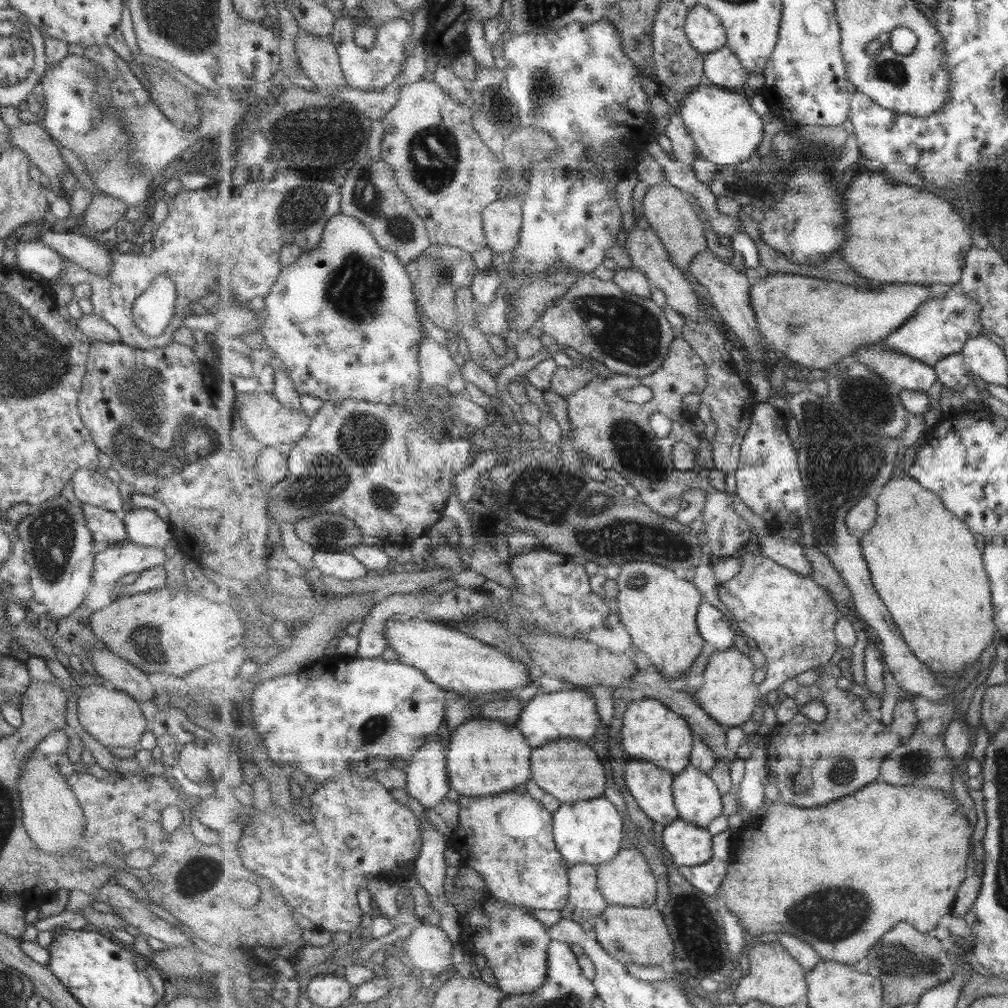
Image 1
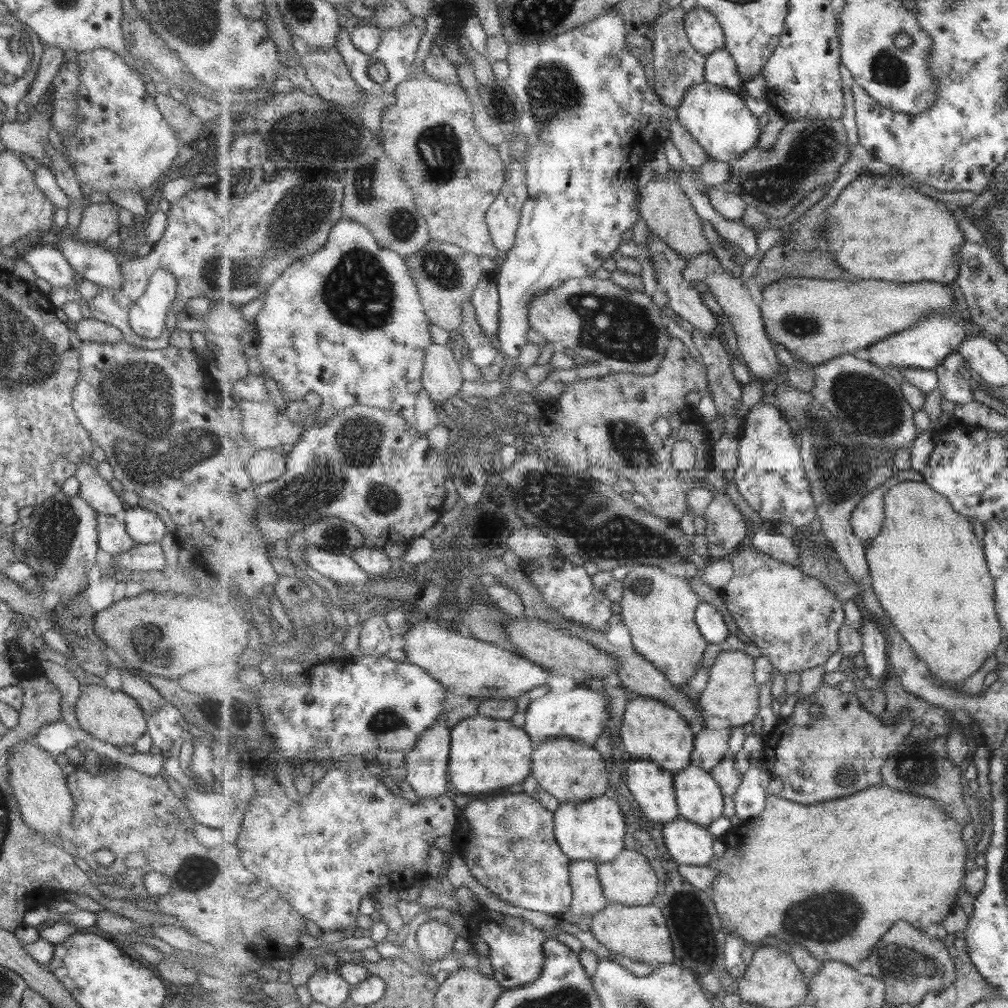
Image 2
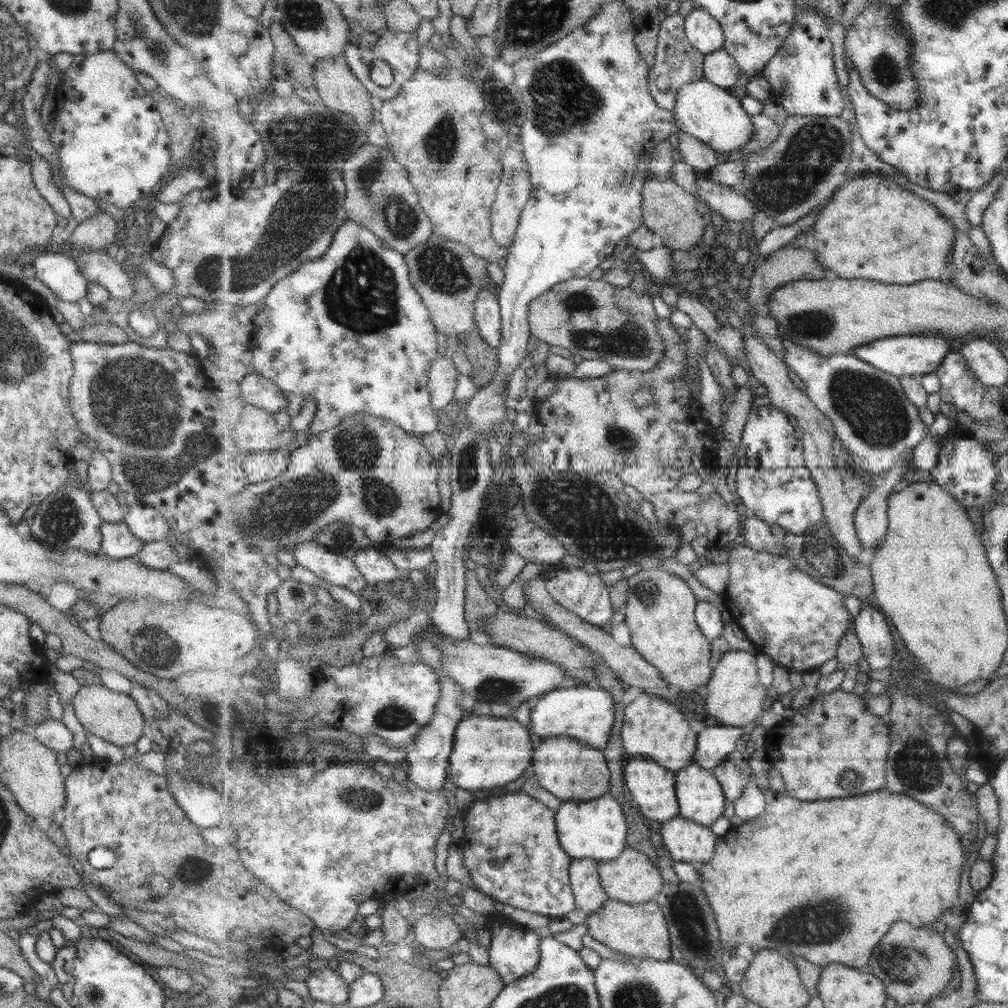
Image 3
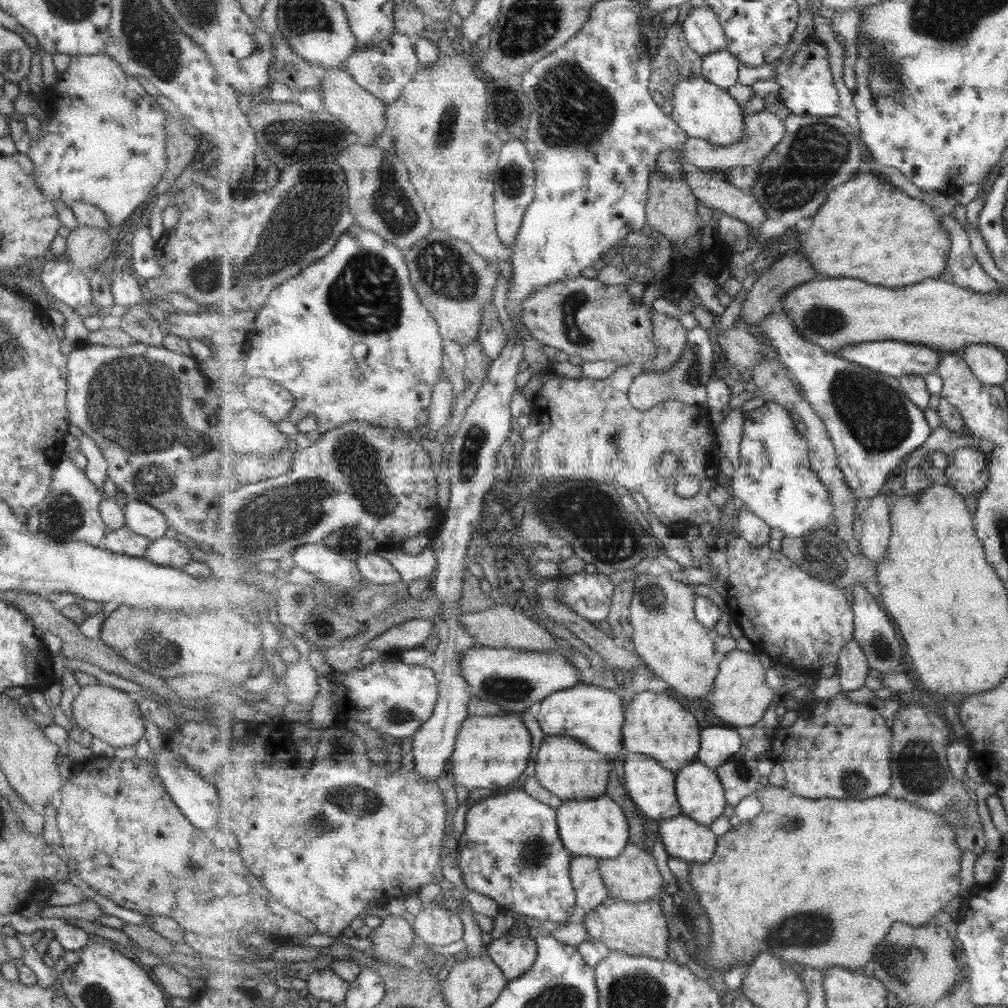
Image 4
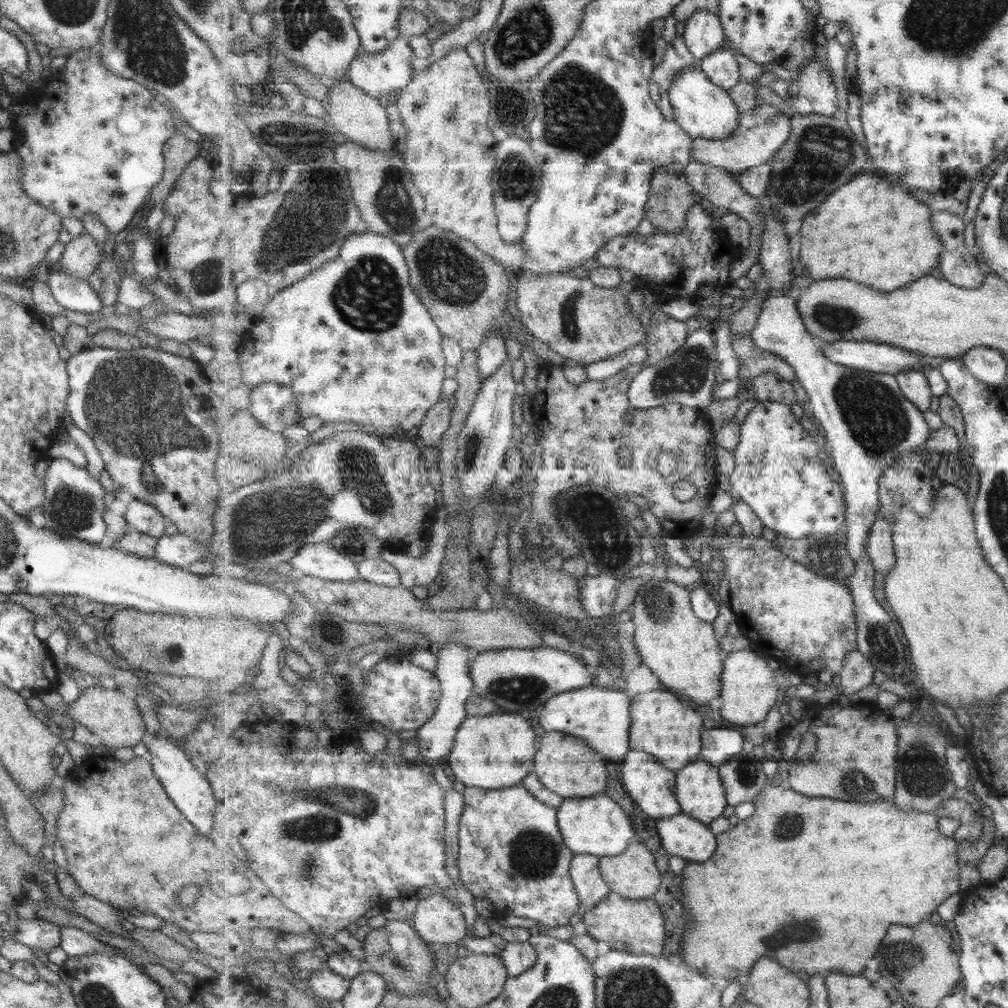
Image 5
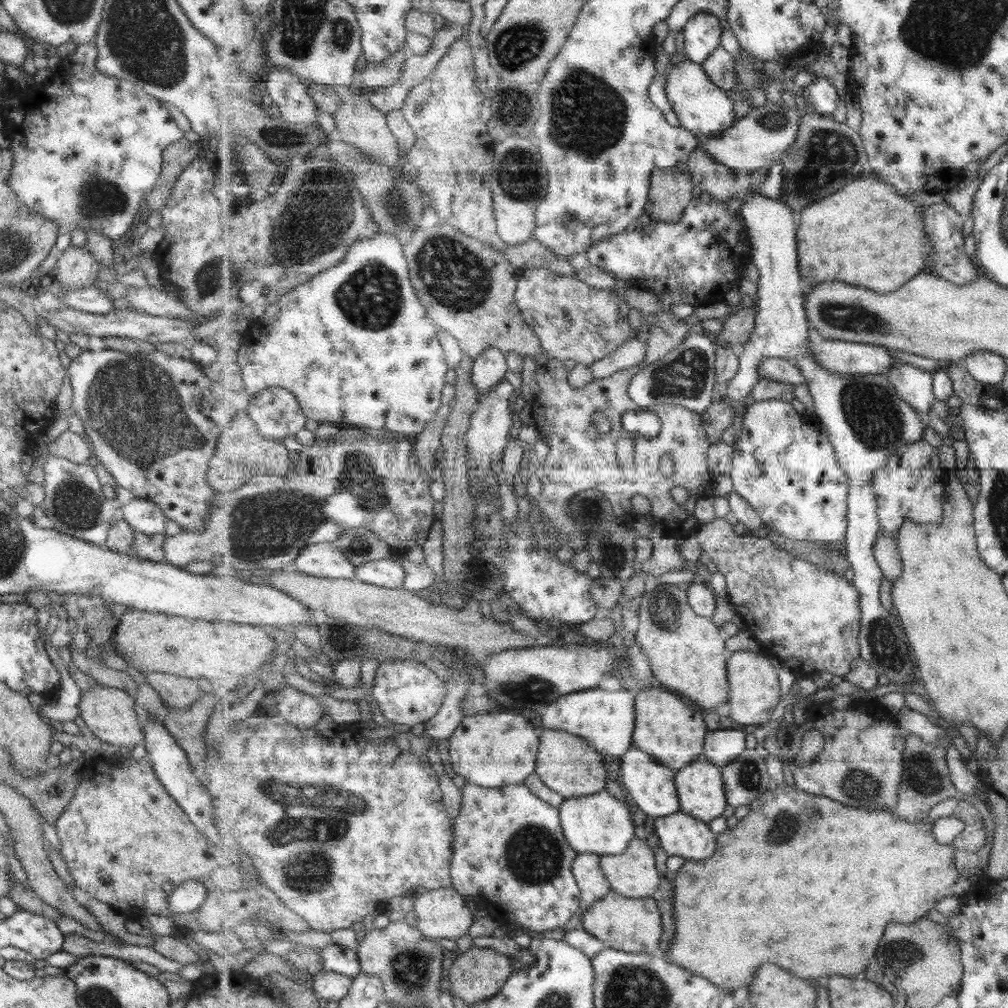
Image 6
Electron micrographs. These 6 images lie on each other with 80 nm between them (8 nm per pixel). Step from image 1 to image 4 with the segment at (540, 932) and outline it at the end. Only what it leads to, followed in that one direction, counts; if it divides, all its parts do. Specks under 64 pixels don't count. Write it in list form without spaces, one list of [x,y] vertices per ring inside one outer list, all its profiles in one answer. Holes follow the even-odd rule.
[[[507,934],[491,941],[486,953],[512,981],[534,967],[538,958],[538,944],[532,936],[515,937]]]

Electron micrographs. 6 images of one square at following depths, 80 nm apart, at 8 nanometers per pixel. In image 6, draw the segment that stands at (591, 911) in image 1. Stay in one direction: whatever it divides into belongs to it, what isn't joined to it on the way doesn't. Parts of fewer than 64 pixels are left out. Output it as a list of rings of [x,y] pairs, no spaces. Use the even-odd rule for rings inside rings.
[[[579,853],[574,860],[574,875],[578,879],[578,885],[582,887],[580,910],[583,913],[612,889],[610,879],[603,872],[601,858],[600,854]]]

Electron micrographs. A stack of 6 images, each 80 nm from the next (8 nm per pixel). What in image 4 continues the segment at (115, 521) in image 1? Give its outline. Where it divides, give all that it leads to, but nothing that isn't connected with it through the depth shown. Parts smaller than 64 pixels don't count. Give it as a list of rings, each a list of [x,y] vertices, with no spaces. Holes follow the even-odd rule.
[[[126,525],[116,529],[104,529],[102,547],[113,554],[141,557],[150,543],[145,537],[130,532]]]

